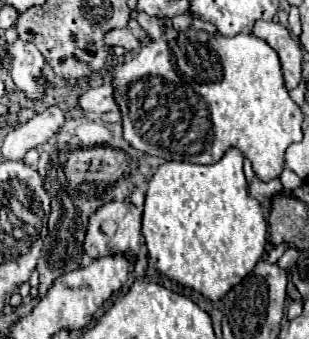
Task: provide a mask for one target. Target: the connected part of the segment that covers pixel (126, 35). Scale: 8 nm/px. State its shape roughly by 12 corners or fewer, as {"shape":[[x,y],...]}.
{"shape":[[132,18],[126,28],[104,36],[108,48],[132,52],[142,44],[142,26]]}

